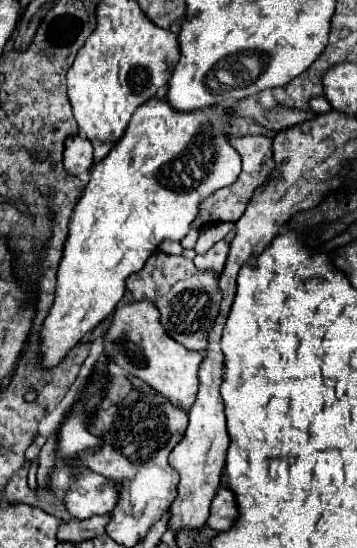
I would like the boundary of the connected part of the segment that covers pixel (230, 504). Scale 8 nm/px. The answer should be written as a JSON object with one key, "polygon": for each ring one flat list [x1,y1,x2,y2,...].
{"polygon":[[219,486,217,494,213,498,213,504,211,504,211,514,209,514,207,526,221,532,221,530,231,528,231,524,235,522,235,518,237,518,235,496,233,496,231,490]]}

